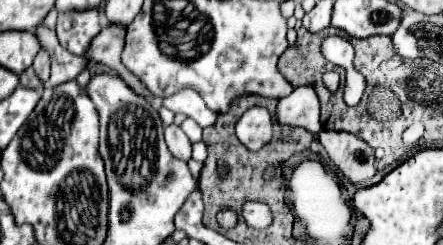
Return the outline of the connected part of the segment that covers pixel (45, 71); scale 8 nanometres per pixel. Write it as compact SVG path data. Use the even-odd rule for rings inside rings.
M44 49L36 55L36 59L34 59L32 67L34 67L34 71L36 71L38 79L40 79L42 83L46 83L46 81L48 81L48 77L50 77L50 61L48 61L48 53L44 53Z

